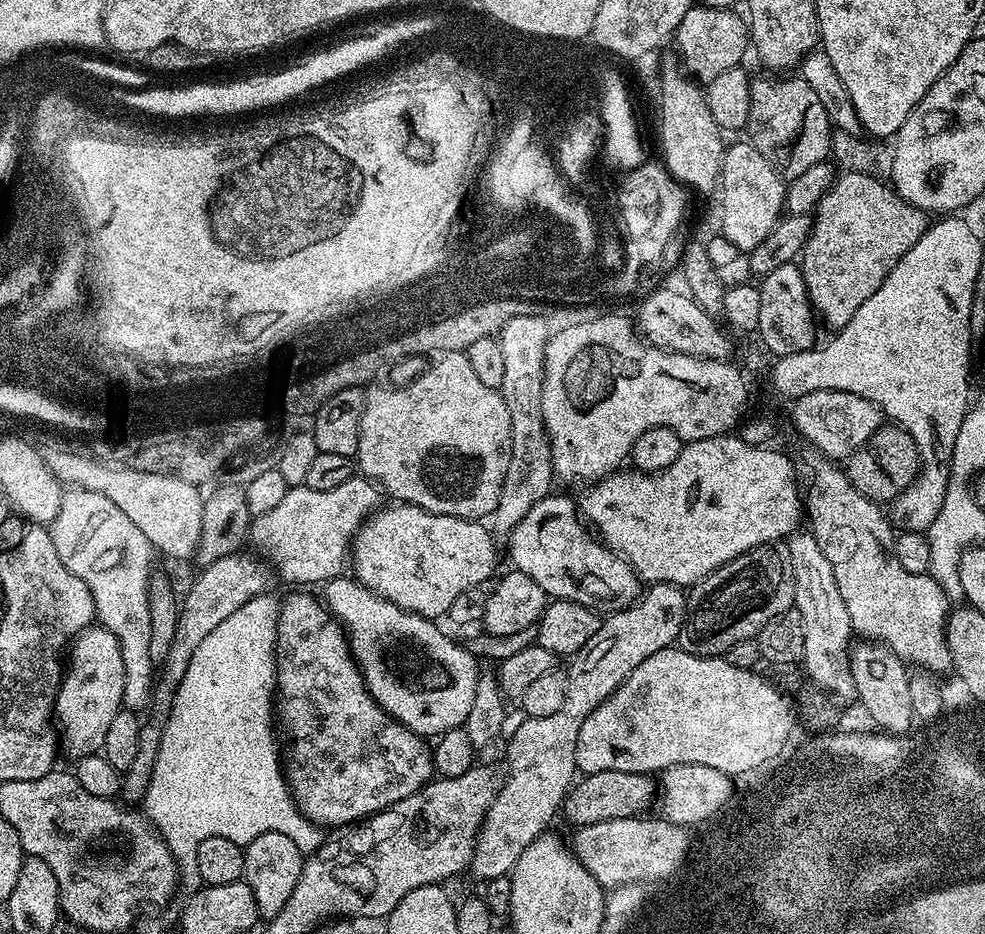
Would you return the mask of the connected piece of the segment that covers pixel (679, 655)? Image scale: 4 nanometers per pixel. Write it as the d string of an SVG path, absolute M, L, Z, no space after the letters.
M679 646L663 648L658 654L650 654L642 666L638 666L629 674L618 687L605 698L600 705L582 722L582 730L578 734L578 746L576 747L576 766L581 773L591 774L605 772L606 770L618 770L619 772L643 772L645 774L660 774L666 768L673 768L679 764L701 764L702 766L714 766L715 769L733 775L736 769L750 768L760 763L765 757L776 752L781 740L786 735L792 734L789 723L789 708L783 691L776 688L768 680L759 676L759 671L751 668L739 668L731 664L726 658L719 656L695 656L692 652L686 652Z

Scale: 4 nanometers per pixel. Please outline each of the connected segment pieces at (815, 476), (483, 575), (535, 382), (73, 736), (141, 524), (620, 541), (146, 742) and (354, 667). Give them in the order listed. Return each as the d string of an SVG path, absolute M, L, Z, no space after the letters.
M827 458L816 459L820 460L812 460L808 464L809 470L812 471L812 481L809 482L808 488L806 484L806 516L807 519L808 516L812 519L812 525L810 525L811 534L818 542L818 546L822 546L822 554L826 554L826 558L830 561L830 566L834 570L834 579L838 582L838 591L842 593L842 602L846 602L846 610L850 614L853 633L855 633L857 637L863 638L868 642L875 641L879 638L882 641L883 647L887 648L889 652L894 653L898 659L904 661L905 665L913 666L912 664L917 664L917 669L931 670L933 673L944 672L946 670L949 671L949 669L952 668L952 655L948 649L948 634L946 629L948 626L950 601L947 594L944 593L942 586L936 580L933 580L930 575L923 572L911 572L900 565L895 555L890 551L889 545L888 548L884 545L888 539L889 543L894 536L894 531L892 532L893 525L890 523L885 509L883 512L883 510L880 509L883 507L881 507L877 501L863 496L862 493L849 482L847 471L845 471L839 463L833 462Z
M396 502L391 506L393 508L381 507L360 525L360 530L354 537L354 547L350 552L351 567L356 567L355 579L365 584L369 590L394 602L406 612L440 618L440 615L443 617L450 610L458 594L473 586L483 585L483 580L493 579L497 541L483 523L463 520L457 516L434 514L403 502Z
M526 344L500 345L506 361L506 375L503 376L502 386L498 391L510 410L512 457L506 470L506 478L502 482L502 494L498 498L498 506L490 517L490 528L497 537L508 538L518 526L518 522L522 522L522 518L530 514L533 506L543 496L553 491L554 465L552 445L548 442L548 433L544 430L538 403L544 378L544 347L526 346Z
M103 626L84 629L71 645L70 660L71 656L72 665L67 665L56 695L54 720L62 729L63 747L68 747L72 758L79 758L103 749L106 730L122 711L124 666L120 644Z
M76 452L47 453L46 463L61 485L85 488L110 498L110 502L114 502L114 506L118 506L118 510L142 530L148 543L159 553L162 551L176 560L184 560L199 548L205 497L197 485L176 476L142 472L135 466L119 468L116 464L103 464Z
M725 434L706 438L705 440L693 440L685 443L684 449L670 462L670 466L660 469L659 472L641 472L631 470L617 470L603 480L597 480L587 489L584 497L579 497L578 508L583 519L598 533L609 548L619 552L625 560L635 569L641 581L652 584L674 584L677 586L691 586L700 580L705 580L711 572L718 570L723 564L729 564L734 558L738 558L743 552L749 552L751 548L757 548L763 544L775 544L783 541L801 527L802 520L802 488L796 485L796 468L788 456L775 452L769 446L759 444L747 444L743 438L736 434Z
M233 554L226 557L220 557L217 561L214 561L213 564L206 564L203 565L199 570L200 573L196 576L196 581L193 582L192 585L188 588L188 593L185 594L184 600L182 596L182 603L179 605L178 608L178 615L176 618L176 629L174 630L174 642L170 645L170 654L165 658L162 669L159 671L158 679L152 685L152 699L150 701L150 713L152 712L152 720L145 719L143 721L142 727L140 729L140 737L138 738L138 754L134 757L134 762L128 767L127 772L123 773L122 776L122 796L123 799L128 800L136 800L136 802L143 801L144 799L144 791L148 789L148 783L150 782L150 778L152 777L152 771L154 770L154 762L156 761L156 755L158 754L158 746L160 745L160 739L162 738L162 734L164 733L164 721L167 716L172 712L172 703L174 702L174 698L176 697L176 691L178 690L178 686L182 682L182 678L186 674L186 666L190 666L190 658L194 654L194 650L200 643L202 642L202 638L206 638L206 634L210 634L214 630L214 626L218 626L220 623L225 620L228 616L233 616L242 605L247 604L248 601L255 598L255 596L263 596L265 595L266 589L264 588L268 584L268 572L264 568L260 568L260 564L256 560L251 560L248 556L240 556L241 554Z
M296 590L288 601L281 603L278 608L276 618L276 683L278 689L278 724L284 727L284 732L288 735L288 756L286 752L286 783L291 791L292 799L300 813L307 820L312 821L317 826L332 824L339 826L342 824L355 824L358 820L363 820L365 816L372 816L376 812L382 812L385 808L394 806L394 802L402 802L402 798L410 798L418 789L433 779L434 769L432 766L432 748L429 747L421 737L417 736L404 724L399 724L393 716L374 699L368 688L364 685L364 674L356 663L355 656L352 655L352 645L348 643L345 629L339 620L328 611L327 604L323 599L307 596L307 591Z

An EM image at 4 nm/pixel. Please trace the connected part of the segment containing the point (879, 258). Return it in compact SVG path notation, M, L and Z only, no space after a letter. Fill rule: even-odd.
M847 172L837 175L832 181L832 188L822 198L811 217L812 229L802 253L802 271L812 311L831 330L839 330L854 318L858 306L882 286L882 282L894 270L894 266L922 238L930 223L929 213L915 208L899 196L896 189L875 180L876 176L866 172Z

